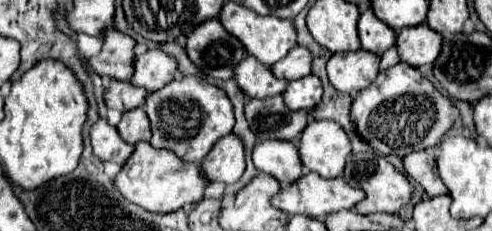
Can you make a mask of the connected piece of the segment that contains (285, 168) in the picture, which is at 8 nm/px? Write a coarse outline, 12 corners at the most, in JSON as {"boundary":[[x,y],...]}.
{"boundary":[[259,141],[253,163],[281,187],[301,177],[291,141]]}

